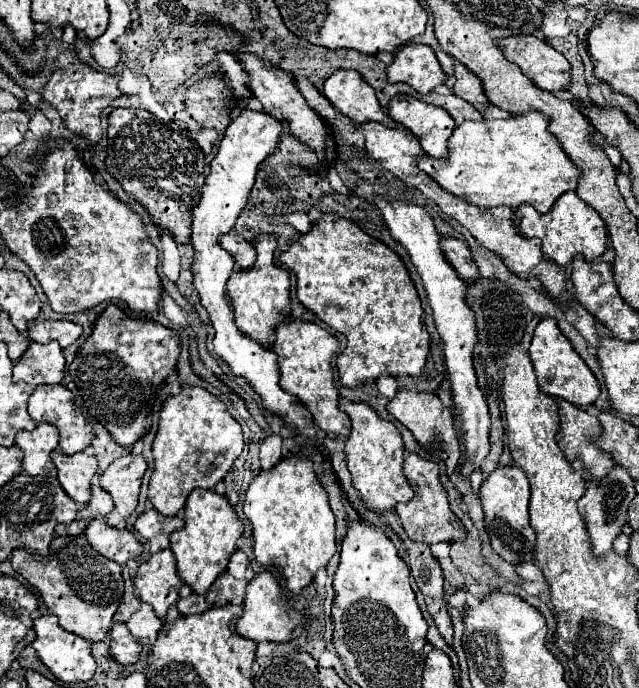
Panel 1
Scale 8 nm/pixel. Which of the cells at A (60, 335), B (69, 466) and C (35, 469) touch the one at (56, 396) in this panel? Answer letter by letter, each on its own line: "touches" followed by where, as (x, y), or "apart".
A: apart
B: touches (69, 453)
C: touches (57, 430)

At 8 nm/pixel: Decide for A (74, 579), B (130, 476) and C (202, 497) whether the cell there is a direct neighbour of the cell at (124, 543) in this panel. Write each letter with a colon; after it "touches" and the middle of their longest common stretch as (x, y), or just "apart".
A: touches (100, 553)
B: touches (108, 524)
C: apart

